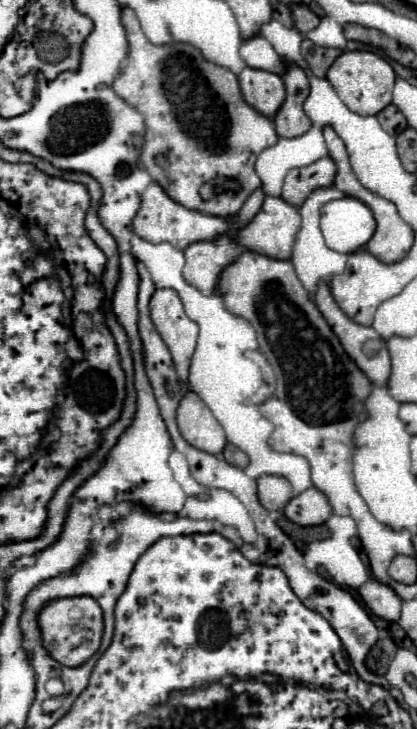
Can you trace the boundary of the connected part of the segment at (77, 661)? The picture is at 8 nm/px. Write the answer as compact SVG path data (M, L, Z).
M72 596L50 600L38 614L38 624L42 632L42 644L46 652L62 666L76 668L82 666L98 648L102 638L102 608L90 596Z

